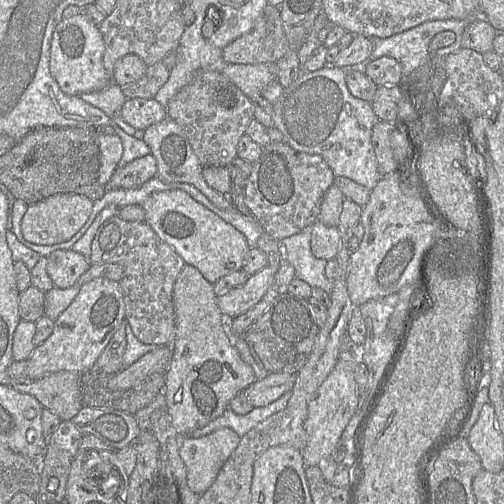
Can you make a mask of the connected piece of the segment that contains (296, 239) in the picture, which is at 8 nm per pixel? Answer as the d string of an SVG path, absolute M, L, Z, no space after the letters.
M306 226L300 232L279 240L280 255L292 265L296 278L330 294L333 282L324 274L327 260L317 258L311 252L311 231L312 226Z

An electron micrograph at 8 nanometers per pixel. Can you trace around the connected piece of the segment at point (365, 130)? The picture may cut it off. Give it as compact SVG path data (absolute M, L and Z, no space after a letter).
M326 65L312 72L302 72L288 87L283 88L276 79L262 92L262 96L273 105L274 126L284 135L285 142L297 151L321 156L335 176L349 178L372 190L382 178L371 142L371 132L379 118L371 103L351 94L346 83L346 70Z

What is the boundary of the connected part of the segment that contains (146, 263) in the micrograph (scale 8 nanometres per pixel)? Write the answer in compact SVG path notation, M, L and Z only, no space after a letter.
M115 215L107 219L97 230L91 244L91 264L122 263L124 273L119 281L125 306L125 318L134 335L144 344L171 345L175 336L175 310L173 286L185 266L185 261L175 250L163 242L146 222L131 222Z

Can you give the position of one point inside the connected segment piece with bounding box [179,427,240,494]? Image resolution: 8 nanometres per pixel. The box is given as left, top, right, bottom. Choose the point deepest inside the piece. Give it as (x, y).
(204, 456)

